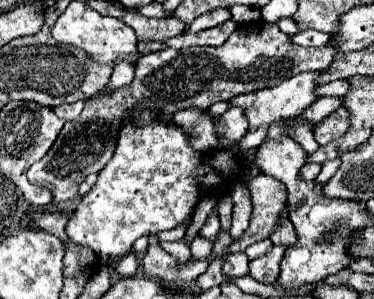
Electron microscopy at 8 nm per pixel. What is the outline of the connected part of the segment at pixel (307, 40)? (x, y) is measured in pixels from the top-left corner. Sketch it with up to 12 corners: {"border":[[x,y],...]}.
{"border":[[314,29],[291,35],[294,44],[319,47],[330,35]]}

